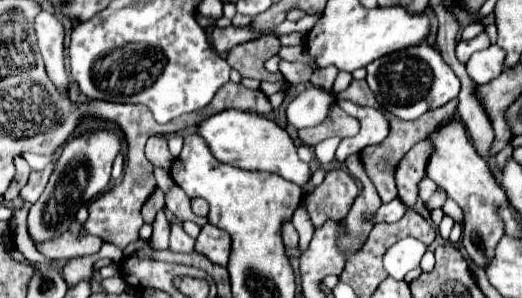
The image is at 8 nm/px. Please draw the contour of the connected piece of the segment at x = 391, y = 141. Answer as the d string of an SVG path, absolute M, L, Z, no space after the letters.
M452 99L452 101L446 103L444 107L426 111L420 119L414 119L414 121L402 121L402 119L396 119L392 113L386 111L386 119L388 119L388 123L390 123L390 133L388 133L388 137L386 137L382 143L378 143L378 145L370 145L370 147L366 147L366 149L360 153L362 163L364 163L364 167L366 167L366 173L368 173L368 177L372 179L372 183L376 185L382 203L390 203L392 199L398 197L398 195L396 195L394 169L396 169L396 165L400 163L400 159L402 159L402 157L404 157L404 155L406 155L418 141L426 139L430 131L434 131L434 129L436 129L438 125L442 125L444 121L448 121L448 119L454 115L454 111L456 111L456 103L458 103L458 99Z

